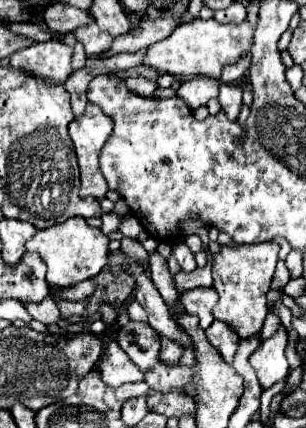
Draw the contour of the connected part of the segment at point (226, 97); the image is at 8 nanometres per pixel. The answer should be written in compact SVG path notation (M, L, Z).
M221 84L219 88L219 102L223 112L229 116L229 120L237 120L239 110L241 110L241 88L231 86L231 84Z

